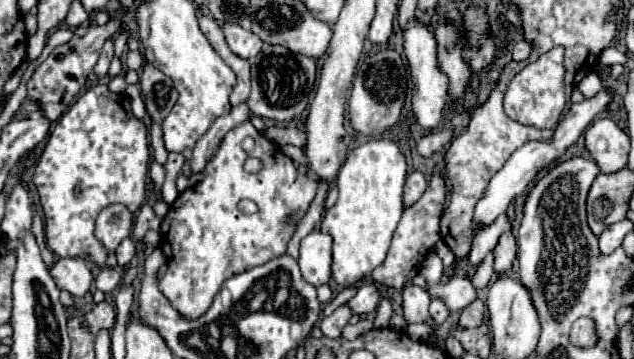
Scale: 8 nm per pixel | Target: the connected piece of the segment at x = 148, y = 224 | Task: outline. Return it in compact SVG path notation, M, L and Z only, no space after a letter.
M142 205L142 209L136 213L136 219L134 219L134 231L132 231L132 239L134 241L142 241L146 231L158 231L160 229L160 219L156 217L152 205Z

